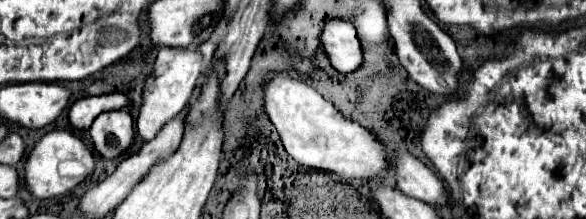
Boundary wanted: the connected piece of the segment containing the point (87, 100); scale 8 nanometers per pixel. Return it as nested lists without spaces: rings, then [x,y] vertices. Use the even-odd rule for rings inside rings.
[[[123,93],[81,97],[71,105],[69,121],[77,129],[89,129],[91,123],[97,119],[97,115],[105,111],[115,111],[115,109],[127,109],[129,105],[131,105],[131,99]]]

